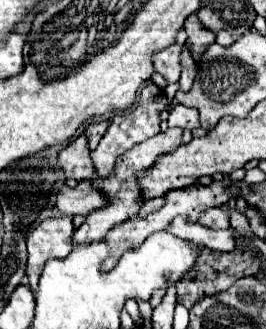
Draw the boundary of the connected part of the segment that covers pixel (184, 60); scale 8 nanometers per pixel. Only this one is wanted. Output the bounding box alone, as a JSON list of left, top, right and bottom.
[180,49,196,91]

